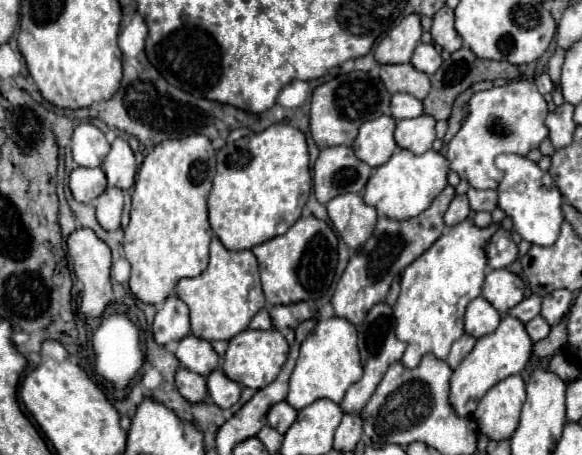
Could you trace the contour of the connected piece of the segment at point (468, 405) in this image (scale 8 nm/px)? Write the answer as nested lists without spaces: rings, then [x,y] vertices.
[[[503,316],[499,328],[493,334],[479,338],[473,352],[469,352],[469,356],[453,370],[451,388],[449,388],[449,404],[453,412],[459,418],[471,416],[479,400],[487,394],[489,388],[493,388],[497,382],[501,382],[507,376],[519,374],[525,368],[525,364],[531,358],[531,348],[533,348],[533,342],[527,336],[525,326],[517,318]]]

